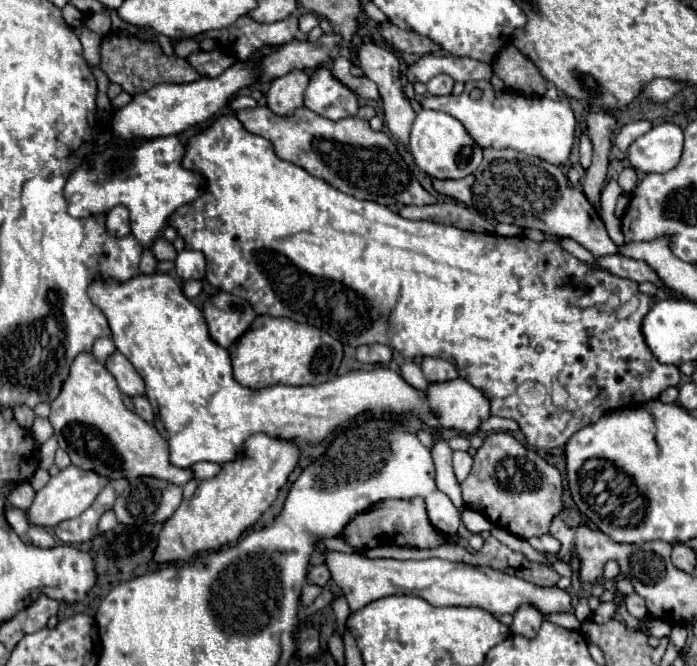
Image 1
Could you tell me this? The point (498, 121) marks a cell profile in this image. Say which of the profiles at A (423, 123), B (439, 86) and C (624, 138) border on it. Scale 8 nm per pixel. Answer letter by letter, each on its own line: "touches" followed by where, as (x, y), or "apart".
A: touches (459, 121)
B: touches (439, 95)
C: apart

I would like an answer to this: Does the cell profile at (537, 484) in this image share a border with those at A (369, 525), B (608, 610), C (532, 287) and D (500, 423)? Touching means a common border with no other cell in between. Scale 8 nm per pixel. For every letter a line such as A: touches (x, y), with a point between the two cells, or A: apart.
A: apart
B: apart
C: touches (532, 447)
D: touches (500, 431)

